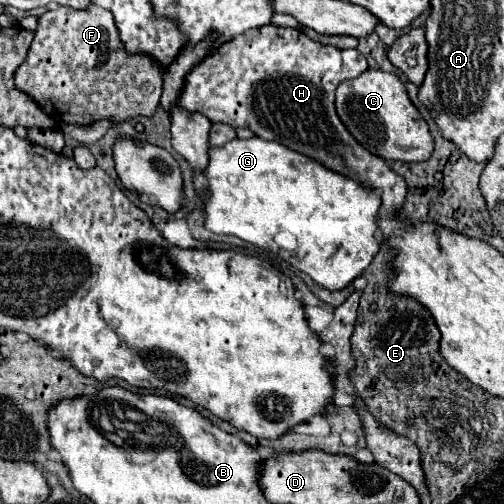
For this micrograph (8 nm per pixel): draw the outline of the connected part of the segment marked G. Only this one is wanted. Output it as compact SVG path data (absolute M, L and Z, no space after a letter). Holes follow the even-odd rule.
M252 136L248 140L234 138L224 146L210 146L208 166L202 172L194 172L192 182L196 194L208 194L202 204L204 228L216 234L232 234L254 246L276 252L282 260L308 274L326 290L346 288L372 262L372 250L378 250L376 212L380 208L380 192L362 188L358 182L326 170L316 160L292 152L278 142ZM282 230L296 236L298 250L276 250L274 236Z

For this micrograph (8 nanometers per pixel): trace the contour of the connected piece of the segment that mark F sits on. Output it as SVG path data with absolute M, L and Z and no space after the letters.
M94 4L82 10L58 6L56 10L48 10L40 16L28 56L16 70L16 88L32 96L50 118L60 122L78 126L88 126L102 118L122 122L126 118L154 114L162 94L162 68L154 58L146 54L132 54L124 48L110 10Z

